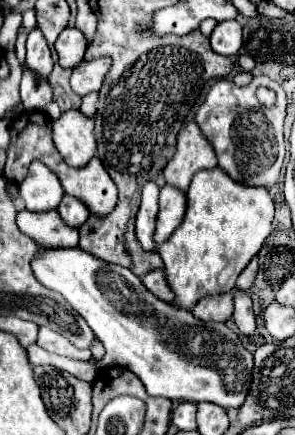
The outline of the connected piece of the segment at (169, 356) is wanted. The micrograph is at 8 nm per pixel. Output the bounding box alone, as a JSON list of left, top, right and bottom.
[31,249,253,409]

